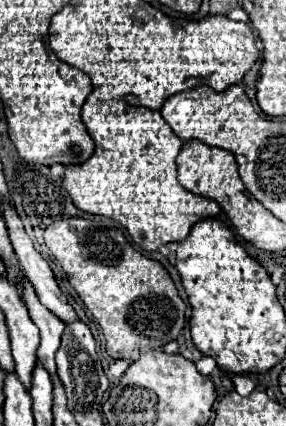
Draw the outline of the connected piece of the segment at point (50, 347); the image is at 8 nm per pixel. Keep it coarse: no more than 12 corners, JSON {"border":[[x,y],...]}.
{"border":[[19,272],[23,300],[41,332],[37,358],[47,372],[57,372],[55,352],[63,322],[37,298],[35,288]]}

